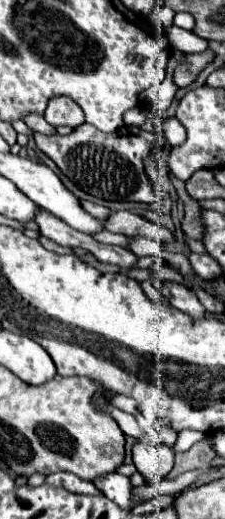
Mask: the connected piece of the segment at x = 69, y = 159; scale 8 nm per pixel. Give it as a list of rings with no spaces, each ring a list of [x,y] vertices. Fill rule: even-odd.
[[[85,123],[81,127],[75,127],[69,135],[35,133],[33,137],[37,147],[57,163],[61,173],[93,197],[139,203],[153,203],[155,199],[159,199],[159,193],[145,171],[145,157],[159,143],[157,133],[149,133],[141,127],[127,127],[127,135],[119,131],[101,133],[99,129],[93,129],[93,125]]]

